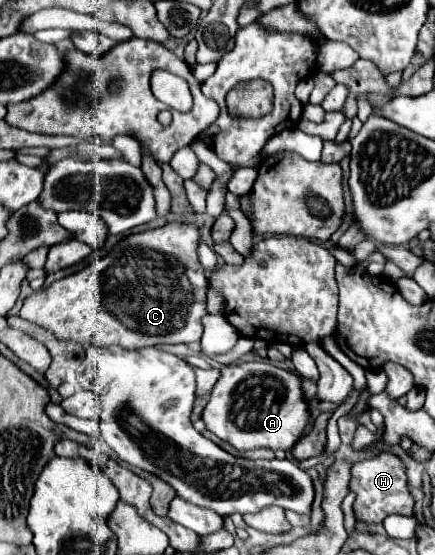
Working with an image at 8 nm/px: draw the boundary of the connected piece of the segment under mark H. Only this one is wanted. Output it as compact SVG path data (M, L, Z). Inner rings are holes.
M379 453L373 459L355 463L351 468L350 489L356 494L353 513L357 522L381 523L387 515L413 515L413 497L407 489L403 463L393 453Z

